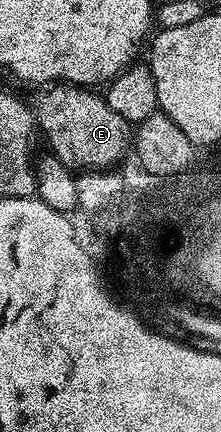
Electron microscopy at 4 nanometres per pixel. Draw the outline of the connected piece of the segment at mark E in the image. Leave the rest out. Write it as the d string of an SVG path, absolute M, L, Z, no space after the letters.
M58 83L47 93L42 93L38 97L38 102L33 102L32 108L36 118L37 128L40 133L46 136L46 141L50 144L49 152L60 159L66 168L71 171L78 169L92 169L91 171L106 171L111 168L113 161L121 159L132 145L132 125L131 122L124 120L112 107L108 107L105 96L98 97L93 88L79 87L69 83Z

